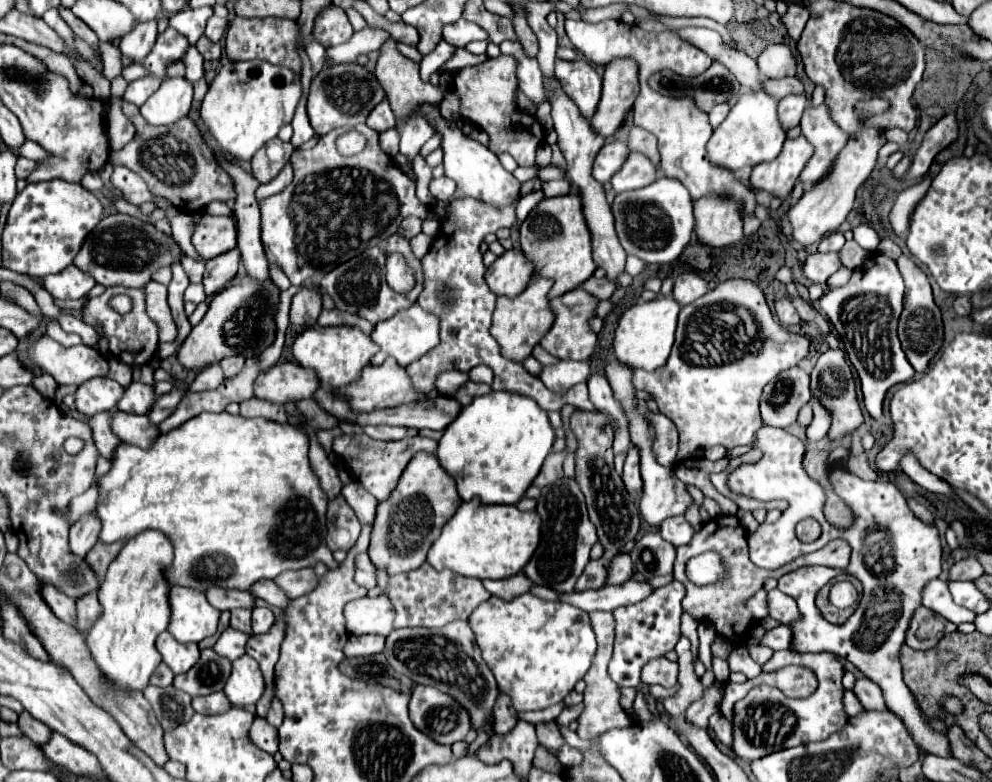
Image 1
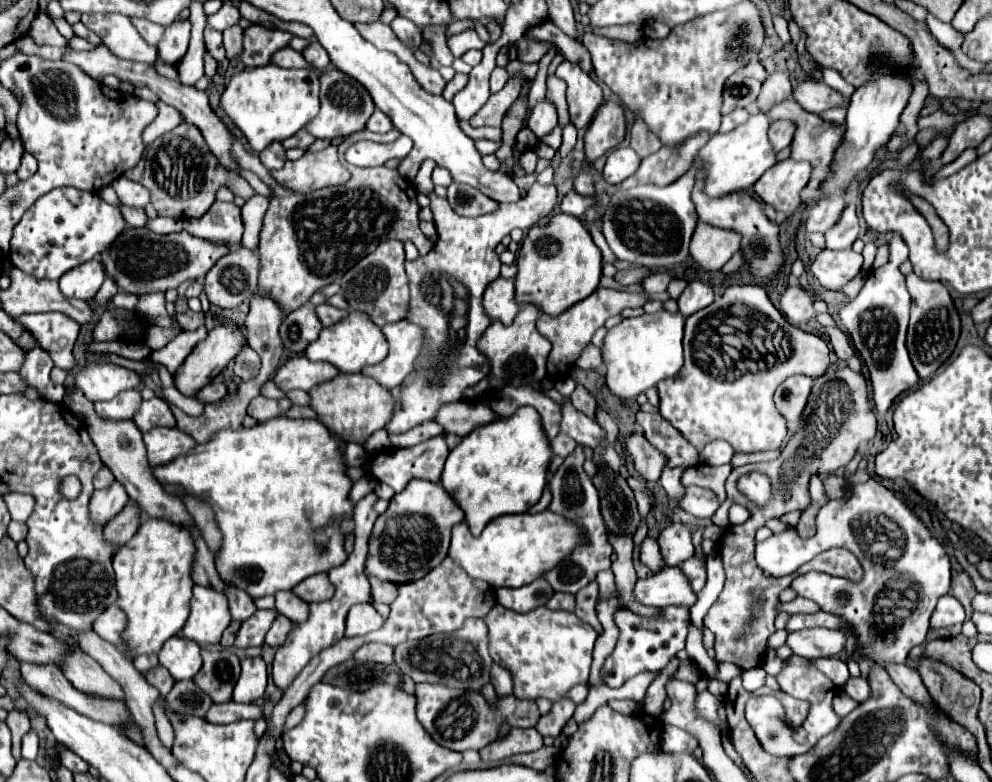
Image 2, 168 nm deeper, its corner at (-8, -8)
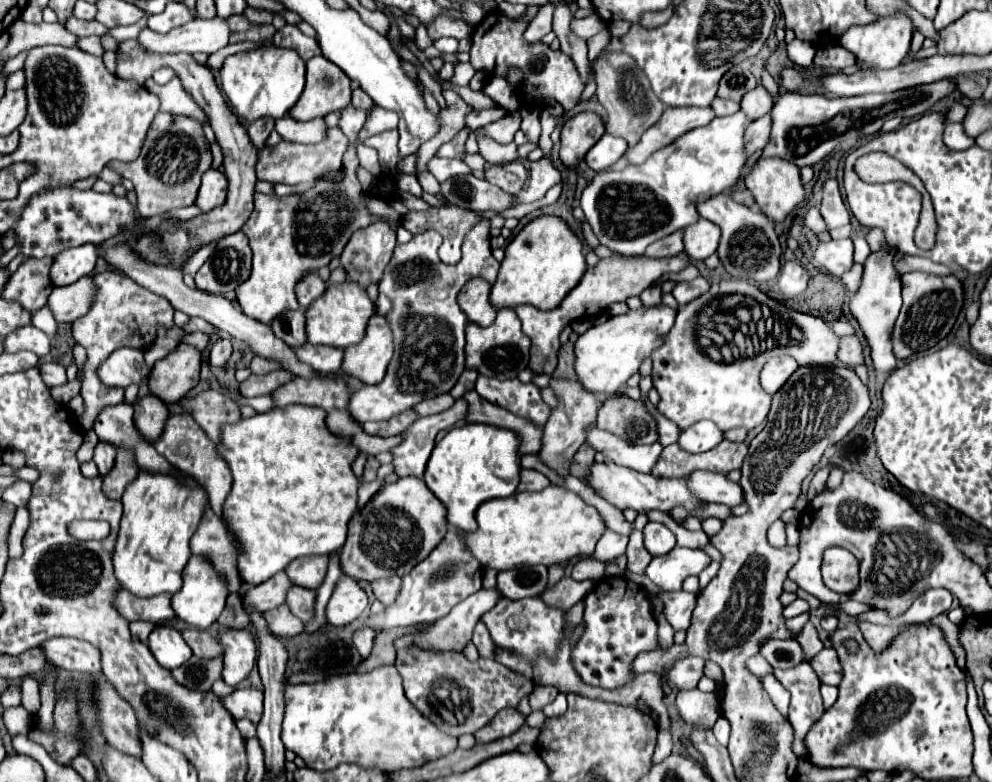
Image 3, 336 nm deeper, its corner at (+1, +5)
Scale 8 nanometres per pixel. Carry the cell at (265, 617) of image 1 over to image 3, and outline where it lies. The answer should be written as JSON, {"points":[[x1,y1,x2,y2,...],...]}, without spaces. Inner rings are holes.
{"points":[[286,604,268,610,264,616,268,618,270,630,272,630,276,636,292,638,292,636,298,636,298,634,304,632,304,622,300,622,300,618,296,618,296,616,288,610]]}

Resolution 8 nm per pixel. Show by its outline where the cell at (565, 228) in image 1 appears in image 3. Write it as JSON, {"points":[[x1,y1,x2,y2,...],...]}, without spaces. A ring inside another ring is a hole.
{"points":[[540,216,526,224,520,234,506,246,506,256,490,290,490,304,498,310,520,304,540,306,540,310,554,310,576,286,576,282,580,282,584,272,586,260,578,236,562,218]]}

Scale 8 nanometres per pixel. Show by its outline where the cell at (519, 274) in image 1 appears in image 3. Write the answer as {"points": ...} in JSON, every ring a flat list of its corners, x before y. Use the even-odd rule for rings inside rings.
{"points":[[474,278,472,282,466,282,466,286,460,290,460,308,466,314,466,318,478,326,488,326,496,318,496,308,490,304,490,284,482,278]]}

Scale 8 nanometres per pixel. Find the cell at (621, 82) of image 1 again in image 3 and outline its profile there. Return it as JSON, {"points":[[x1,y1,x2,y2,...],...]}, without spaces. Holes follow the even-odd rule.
{"points":[[580,112,562,126,560,160,566,168,576,170,586,152,604,136,604,122,594,112]]}

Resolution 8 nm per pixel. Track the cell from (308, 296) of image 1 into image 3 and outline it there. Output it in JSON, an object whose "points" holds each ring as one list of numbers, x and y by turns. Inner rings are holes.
{"points":[[288,310,272,322,274,334,292,348,306,344,306,316,302,310]]}

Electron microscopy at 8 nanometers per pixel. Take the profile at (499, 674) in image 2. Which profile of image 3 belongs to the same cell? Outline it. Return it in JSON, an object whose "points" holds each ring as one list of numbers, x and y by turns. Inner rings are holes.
{"points":[[480,620,480,622,476,624,476,628,474,628,472,642,476,644,480,656,484,656,484,658,494,658,494,642,492,642,492,638,490,638,490,634,488,634,488,628,484,626,482,620]]}

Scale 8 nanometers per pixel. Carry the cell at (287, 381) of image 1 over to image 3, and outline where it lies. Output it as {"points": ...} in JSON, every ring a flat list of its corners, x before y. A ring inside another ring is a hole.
{"points":[[300,346,300,350,296,350,296,356,302,362,308,362,314,370,318,372,338,372,344,360,344,350,340,348,332,348,332,346]]}

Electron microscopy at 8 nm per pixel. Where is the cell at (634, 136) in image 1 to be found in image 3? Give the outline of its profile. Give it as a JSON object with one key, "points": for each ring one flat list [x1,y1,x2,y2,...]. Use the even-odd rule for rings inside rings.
{"points":[[604,52,600,54,592,64,594,80,596,80,596,96,598,102,604,106,608,120,606,120,606,132,612,136,620,136,628,142,628,146,638,144,640,136,658,122,658,118,664,112,664,104,658,100,658,96,652,92,650,82,646,74,640,70,636,60,622,52]]}

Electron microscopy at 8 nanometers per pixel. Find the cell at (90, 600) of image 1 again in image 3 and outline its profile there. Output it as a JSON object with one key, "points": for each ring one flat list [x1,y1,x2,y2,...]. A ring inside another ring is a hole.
{"points":[[120,590,116,594,116,608,128,620,148,620,148,622,162,622,172,620,174,610,170,606,170,594,158,594,152,598,138,598,128,590]]}

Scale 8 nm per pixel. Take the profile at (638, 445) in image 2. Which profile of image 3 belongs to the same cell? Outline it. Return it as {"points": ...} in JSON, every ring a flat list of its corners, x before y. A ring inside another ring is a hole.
{"points":[[616,394,600,406,596,426,630,444,654,444,658,440,656,422,646,404,626,394]]}

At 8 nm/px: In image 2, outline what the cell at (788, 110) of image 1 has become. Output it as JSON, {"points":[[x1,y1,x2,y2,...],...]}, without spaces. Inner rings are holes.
{"points":[[779,119,779,121,771,123,769,139,771,139,773,147,777,147,777,151,781,151,783,147,791,145,795,131,797,131,797,123,795,121,791,121,791,119]]}

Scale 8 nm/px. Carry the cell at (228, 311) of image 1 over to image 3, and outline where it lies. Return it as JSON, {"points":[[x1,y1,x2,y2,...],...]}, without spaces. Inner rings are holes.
{"points":[[182,344,152,366,148,378,150,394,160,398,164,404,182,400,198,384,200,362,202,352,194,346]]}

